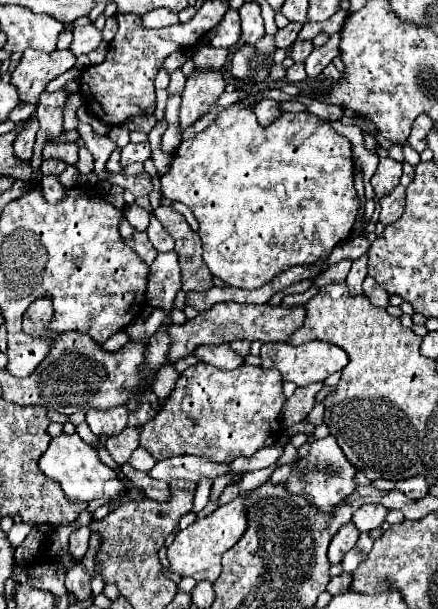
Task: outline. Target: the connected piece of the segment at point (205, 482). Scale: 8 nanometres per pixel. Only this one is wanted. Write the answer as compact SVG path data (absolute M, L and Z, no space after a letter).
M202 478L195 491L192 512L200 512L208 503L213 480Z

